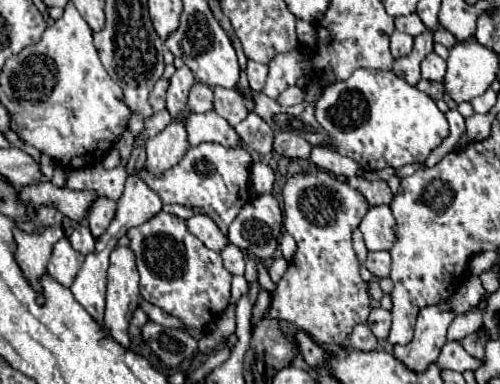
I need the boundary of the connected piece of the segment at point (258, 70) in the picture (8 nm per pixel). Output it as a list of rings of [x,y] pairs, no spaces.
[[[247,61],[247,79],[255,91],[261,91],[265,87],[265,77],[267,77],[267,65],[257,61]]]

